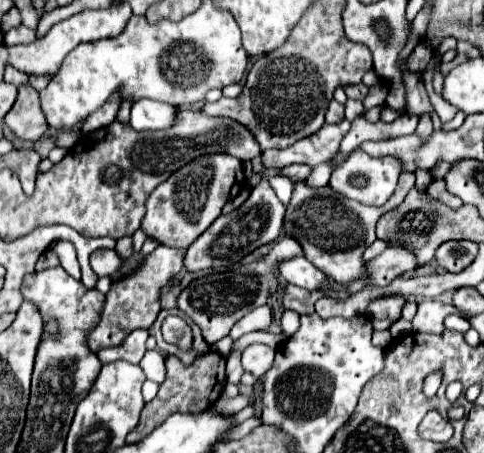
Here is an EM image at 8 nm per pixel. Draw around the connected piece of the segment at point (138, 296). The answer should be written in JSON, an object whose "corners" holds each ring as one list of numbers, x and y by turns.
{"corners":[[159,245,153,253,149,253,143,259,143,263,135,271,131,271,123,279,111,283,111,289,105,295,101,317,87,335,87,345,93,353,97,353,105,347,121,345,123,339,127,337,127,333,131,333,135,329,151,327,151,323,157,319,157,313,161,311,161,305,159,305,161,287,165,287,181,271,183,257,185,257,185,249]]}

